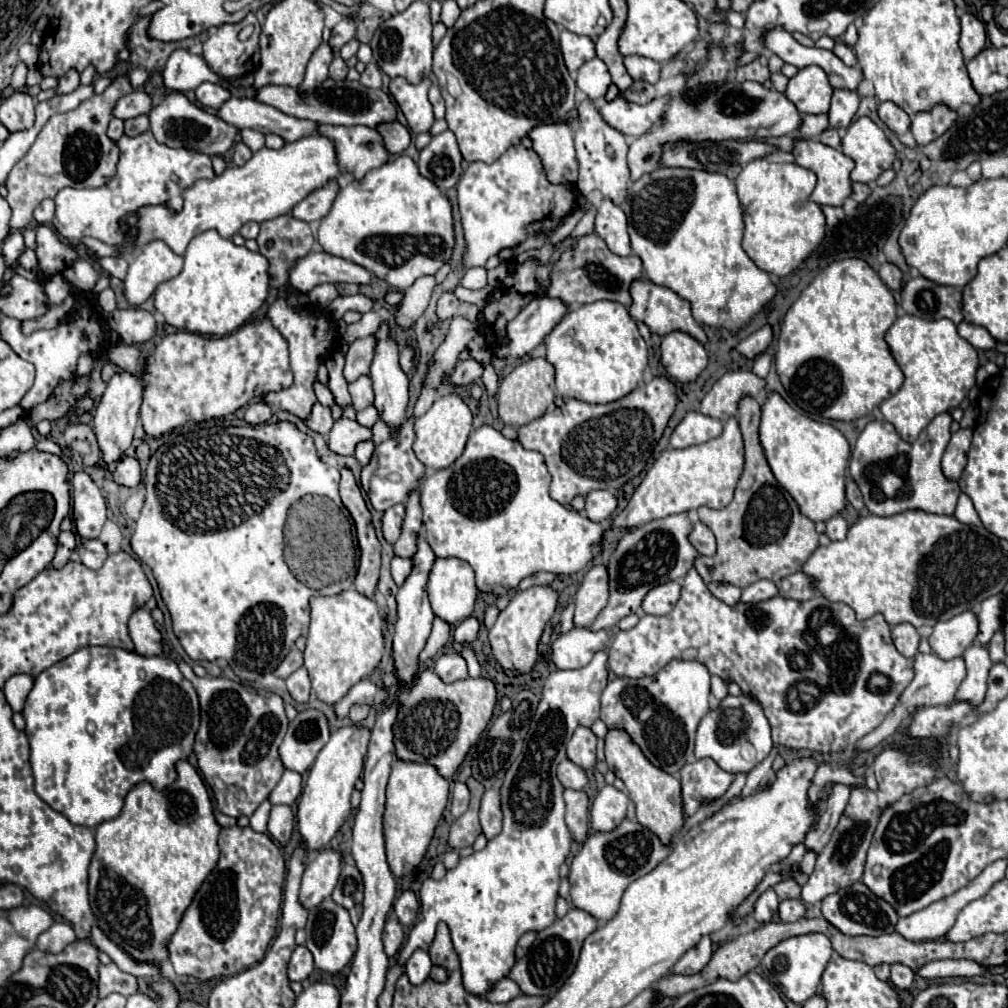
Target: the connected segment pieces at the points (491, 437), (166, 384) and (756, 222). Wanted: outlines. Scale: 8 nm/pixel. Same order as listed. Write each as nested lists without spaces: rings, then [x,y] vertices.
[[[483,425],[471,431],[465,451],[453,465],[435,471],[419,487],[425,539],[437,557],[459,557],[467,561],[475,571],[477,589],[497,597],[507,595],[523,577],[539,571],[551,571],[557,575],[577,573],[591,563],[601,549],[611,549],[613,545],[603,541],[603,531],[607,527],[551,499],[549,483],[551,475],[539,453],[527,451],[521,443],[505,439],[497,429]]]
[[[255,317],[224,337],[189,331],[171,333],[143,363],[145,395],[141,423],[149,437],[161,437],[187,421],[225,417],[247,405],[253,397],[287,389],[293,383],[287,341],[267,317]]]
[[[763,157],[751,161],[737,175],[737,195],[743,205],[743,249],[753,263],[773,275],[789,275],[795,271],[823,241],[825,215],[821,205],[809,197],[815,189],[815,173],[795,163],[775,163]]]

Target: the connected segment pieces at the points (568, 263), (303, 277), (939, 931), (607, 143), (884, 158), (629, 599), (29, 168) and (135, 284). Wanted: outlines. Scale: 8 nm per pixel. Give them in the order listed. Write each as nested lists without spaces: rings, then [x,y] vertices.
[[[585,235],[577,239],[577,245],[561,255],[551,273],[551,287],[547,291],[549,297],[559,297],[563,303],[593,303],[599,299],[617,301],[625,307],[631,305],[629,287],[633,281],[643,277],[641,259],[637,255],[619,257],[609,251],[605,241],[599,235]]]
[[[309,251],[303,259],[297,259],[289,271],[289,283],[301,293],[309,293],[323,283],[369,283],[371,277],[367,269],[325,251]]]
[[[999,859],[999,861],[991,863],[991,865],[987,865],[987,867],[983,869],[983,873],[981,873],[975,881],[971,881],[967,887],[959,889],[957,893],[953,893],[953,895],[949,895],[949,897],[945,897],[945,899],[941,899],[941,901],[937,901],[937,903],[931,903],[929,907],[921,909],[921,911],[915,911],[915,913],[909,915],[909,917],[899,919],[899,923],[895,925],[895,933],[899,933],[901,937],[905,937],[905,939],[909,939],[909,941],[931,941],[931,939],[945,937],[945,933],[953,927],[959,911],[961,911],[967,903],[983,897],[997,881],[1005,879],[1005,869],[1007,869],[1007,859]]]
[[[589,101],[579,103],[577,111],[579,111],[579,123],[575,127],[575,149],[579,161],[577,189],[583,195],[597,189],[605,197],[609,197],[615,205],[621,205],[627,197],[627,185],[629,185],[629,167],[627,167],[629,145],[625,141],[625,135],[613,129],[609,123],[605,123],[599,111]]]
[[[859,117],[847,127],[843,137],[843,153],[855,161],[851,181],[875,181],[885,169],[891,169],[895,149],[885,137],[883,129],[869,117]]]
[[[687,513],[669,515],[669,517],[655,519],[651,523],[645,523],[641,527],[625,533],[615,543],[615,547],[609,551],[609,557],[607,557],[609,603],[593,621],[593,625],[591,625],[593,631],[615,627],[619,623],[619,619],[635,613],[641,607],[643,597],[651,591],[653,581],[655,581],[655,585],[659,585],[665,581],[683,579],[687,575],[687,571],[693,567],[695,559],[699,557],[695,547],[689,543],[691,527],[693,525],[691,525]]]
[[[117,77],[101,95],[93,95],[83,101],[77,109],[69,113],[55,115],[47,121],[43,131],[37,135],[35,143],[27,155],[13,167],[7,177],[7,203],[13,209],[11,227],[25,229],[33,223],[33,211],[43,199],[53,199],[61,189],[75,187],[103,187],[115,177],[115,167],[119,161],[119,147],[107,137],[107,125],[113,117],[115,103],[131,93],[127,77]]]
[[[153,241],[131,259],[127,277],[123,279],[123,295],[129,305],[145,303],[155,287],[183,269],[183,257],[175,255],[163,241]]]

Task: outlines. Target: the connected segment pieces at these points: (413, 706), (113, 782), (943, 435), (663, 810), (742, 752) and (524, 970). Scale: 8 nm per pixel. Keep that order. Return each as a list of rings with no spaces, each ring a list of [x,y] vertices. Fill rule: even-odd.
[[[421,671],[411,687],[387,691],[377,687],[369,679],[355,683],[349,693],[335,705],[337,719],[347,717],[349,707],[353,703],[399,703],[397,723],[393,727],[395,733],[395,753],[399,759],[429,763],[439,769],[445,779],[451,779],[459,765],[463,763],[467,751],[485,731],[487,723],[493,717],[493,709],[497,703],[497,691],[491,679],[477,677],[477,679],[463,679],[455,683],[443,683],[433,671]]]
[[[83,647],[35,677],[23,717],[31,745],[35,793],[73,825],[95,827],[121,813],[125,795],[137,783],[147,781],[161,791],[177,779],[175,763],[193,753],[191,737],[195,741],[199,729],[199,699],[193,685],[183,679],[177,663],[167,657],[141,657],[135,651],[111,647]],[[135,727],[143,727],[143,733],[137,733]]]
[[[949,413],[937,415],[913,443],[903,441],[889,421],[869,421],[865,425],[853,447],[849,471],[863,493],[869,513],[887,517],[909,509],[921,509],[927,513],[953,515],[961,489],[941,471],[941,457],[951,437],[951,421]]]
[[[613,729],[613,731],[607,733],[607,737],[605,737],[605,757],[607,757],[609,769],[625,783],[627,795],[635,803],[637,821],[643,827],[647,827],[649,831],[653,831],[663,845],[669,845],[683,831],[683,825],[685,825],[681,783],[673,775],[669,775],[669,773],[661,771],[659,767],[651,765],[645,759],[645,755],[639,751],[639,747],[629,739],[629,735],[625,731]]]
[[[727,695],[717,709],[709,711],[701,719],[695,739],[695,757],[697,759],[711,757],[721,769],[729,773],[749,773],[757,763],[763,761],[771,747],[773,741],[769,721],[759,703],[755,699],[749,699],[747,695],[741,697]]]
[[[571,907],[563,919],[557,919],[551,927],[537,933],[537,939],[527,951],[527,955],[513,965],[507,977],[519,985],[523,995],[539,995],[539,997],[553,995],[573,973],[575,963],[579,959],[583,939],[591,935],[591,931],[595,929],[597,929],[597,921],[589,913]]]

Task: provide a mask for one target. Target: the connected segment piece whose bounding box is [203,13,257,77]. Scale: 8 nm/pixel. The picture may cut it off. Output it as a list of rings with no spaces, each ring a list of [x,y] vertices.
[[[249,13],[241,23],[221,25],[215,35],[209,35],[203,45],[203,59],[211,71],[221,77],[243,77],[247,73],[247,61],[251,59],[255,47],[247,47],[247,43],[239,41],[237,33],[249,23],[257,25],[253,13]]]

